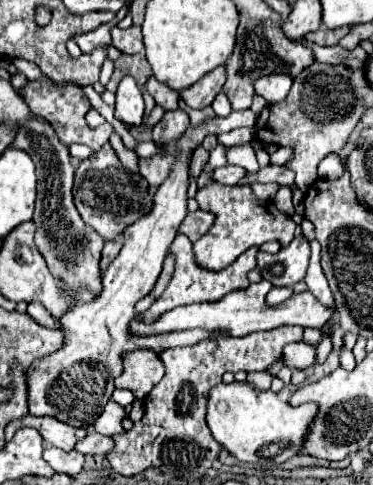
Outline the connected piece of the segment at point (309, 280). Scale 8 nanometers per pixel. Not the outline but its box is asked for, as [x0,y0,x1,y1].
[305,241,335,311]

